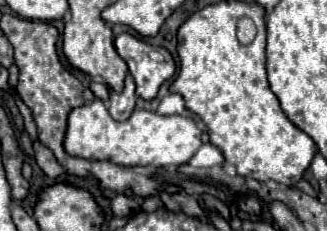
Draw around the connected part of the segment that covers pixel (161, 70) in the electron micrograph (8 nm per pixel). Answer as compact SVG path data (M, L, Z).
M129 33L115 37L115 49L127 63L137 83L137 95L143 99L153 99L161 83L175 73L175 61L167 49L135 39Z

